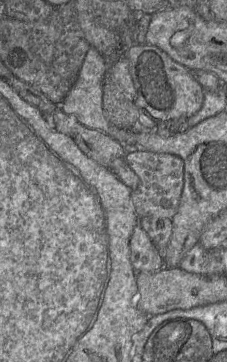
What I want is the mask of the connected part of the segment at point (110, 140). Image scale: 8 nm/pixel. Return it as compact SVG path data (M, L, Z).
M80 126L73 139L80 150L98 164L110 168L115 159L126 155L125 146L110 135Z

